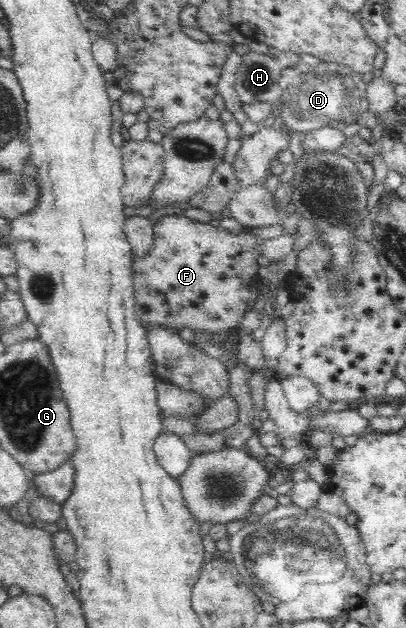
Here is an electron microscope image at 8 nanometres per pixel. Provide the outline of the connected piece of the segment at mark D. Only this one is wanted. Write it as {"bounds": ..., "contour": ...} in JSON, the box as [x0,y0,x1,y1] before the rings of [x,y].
{"bounds":[272,61,373,132],"contour":[[[323,61],[317,66],[299,62],[295,67],[282,69],[282,96],[280,101],[273,102],[272,113],[278,104],[279,113],[275,114],[276,117],[282,118],[287,127],[295,132],[312,132],[327,125],[342,131],[345,126],[356,123],[359,115],[368,111],[367,88],[373,79],[372,75],[361,74],[348,65],[333,61]]]}

